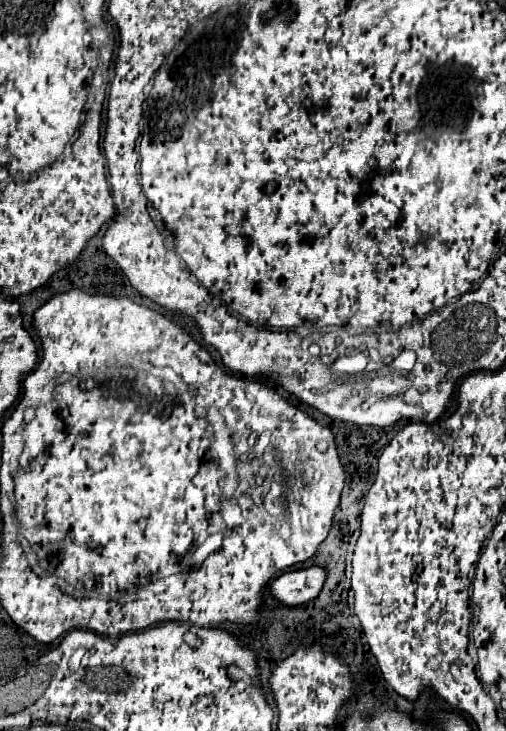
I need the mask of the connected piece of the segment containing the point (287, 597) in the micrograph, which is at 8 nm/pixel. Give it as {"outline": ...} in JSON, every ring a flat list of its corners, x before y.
{"outline":[[311,566,311,568,301,568,301,570,291,570,281,574,271,582,271,596,287,606,297,606,313,600,325,582,325,572,323,568]]}

